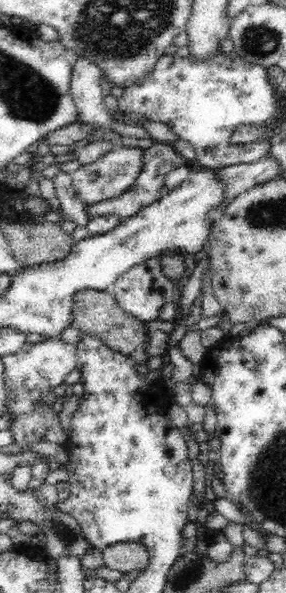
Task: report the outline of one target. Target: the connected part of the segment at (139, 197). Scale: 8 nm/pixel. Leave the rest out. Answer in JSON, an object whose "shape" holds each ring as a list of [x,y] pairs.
{"shape":[[[155,142],[146,151],[145,162],[143,163],[143,171],[139,175],[133,186],[113,199],[109,199],[94,205],[87,206],[89,216],[97,218],[100,216],[115,215],[119,219],[131,218],[138,215],[145,207],[152,205],[168,195],[169,190],[165,185],[167,173],[180,166],[188,166],[189,162],[183,154],[178,153],[170,144]]]}

